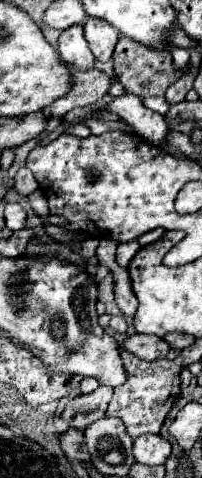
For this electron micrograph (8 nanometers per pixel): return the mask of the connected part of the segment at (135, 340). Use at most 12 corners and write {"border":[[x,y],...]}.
{"border":[[134,333],[124,349],[140,359],[166,357],[172,347],[154,335]]}

